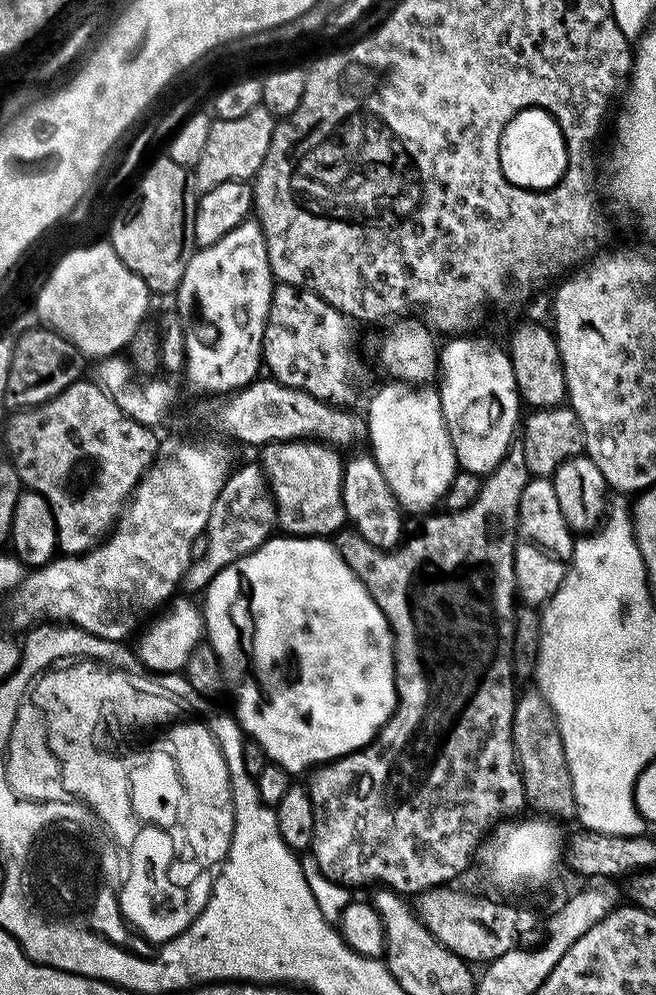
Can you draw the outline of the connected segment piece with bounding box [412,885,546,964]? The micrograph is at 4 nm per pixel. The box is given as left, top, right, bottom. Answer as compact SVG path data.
M440 885L437 888L427 888L415 895L412 907L417 918L437 941L466 962L488 964L512 948L532 947L543 939L546 924L543 919L539 920L534 911L514 906L508 918L502 911L496 910L492 914L494 920L491 932L472 912L478 906L477 898L452 887L454 886Z

